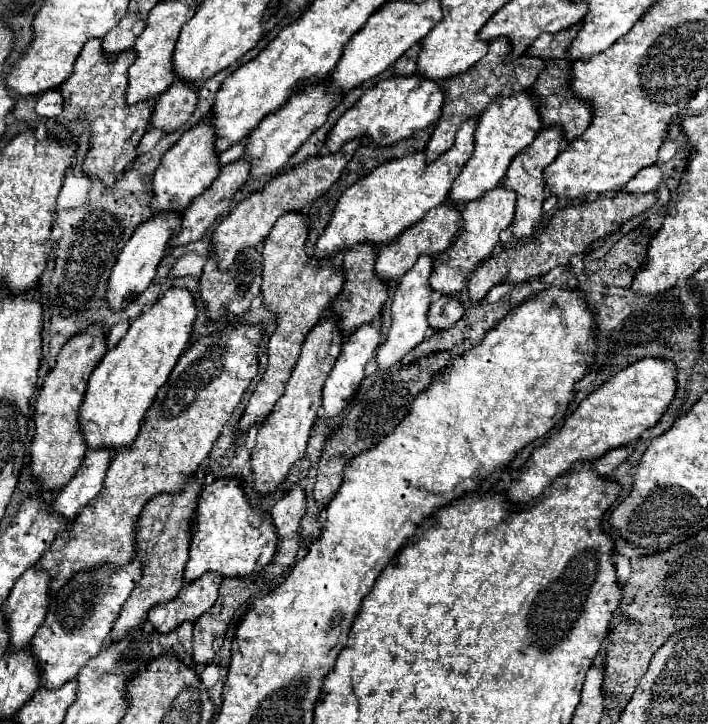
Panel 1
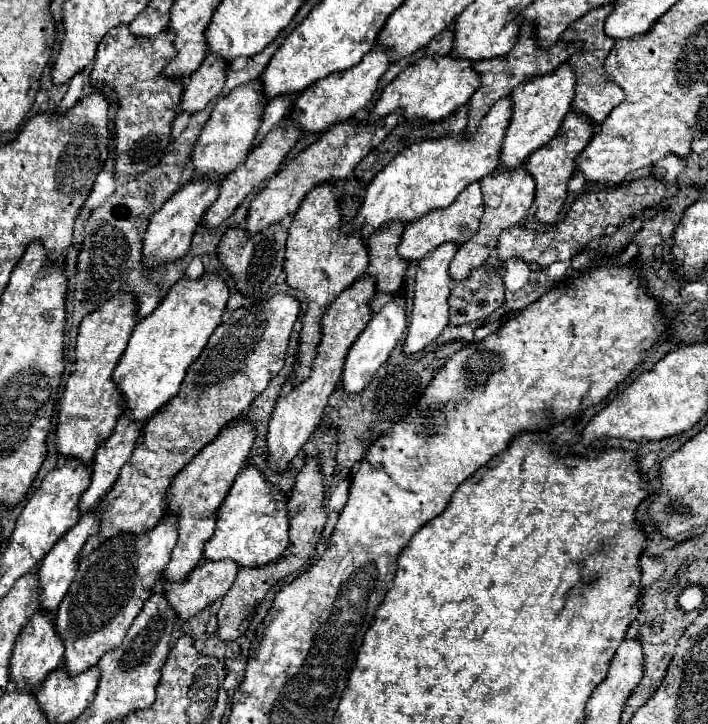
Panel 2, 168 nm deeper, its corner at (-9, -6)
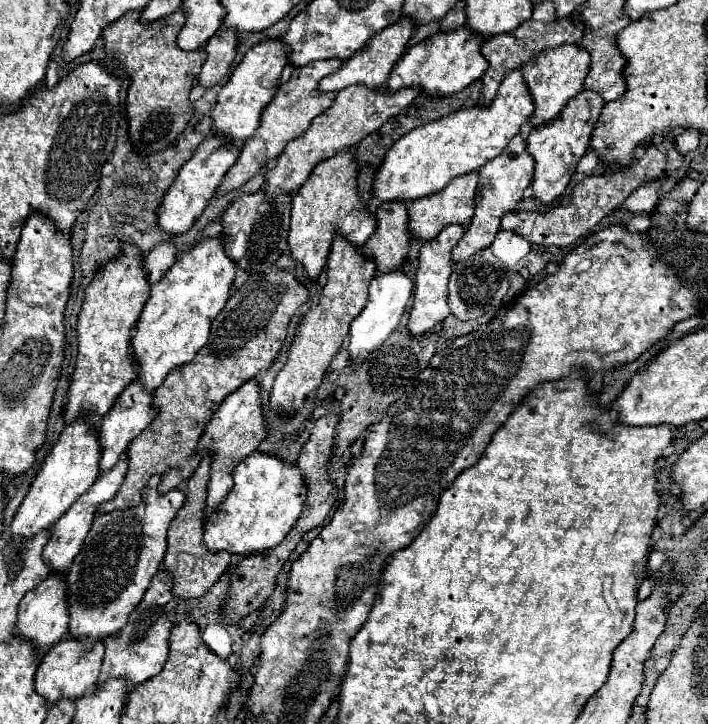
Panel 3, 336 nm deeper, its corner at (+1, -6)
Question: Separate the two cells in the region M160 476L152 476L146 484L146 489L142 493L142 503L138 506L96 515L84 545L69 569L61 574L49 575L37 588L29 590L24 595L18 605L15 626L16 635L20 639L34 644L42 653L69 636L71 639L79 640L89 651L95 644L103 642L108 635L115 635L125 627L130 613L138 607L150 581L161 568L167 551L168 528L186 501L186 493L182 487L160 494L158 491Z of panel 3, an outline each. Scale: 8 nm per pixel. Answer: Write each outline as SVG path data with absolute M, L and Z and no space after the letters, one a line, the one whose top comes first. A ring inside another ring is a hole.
M152 476L146 484L146 489L142 493L142 503L138 506L120 508L96 515L80 553L67 569L67 603L70 613L68 636L83 643L87 651L95 644L103 642L108 635L115 635L125 627L130 613L138 607L150 581L161 568L163 557L167 551L168 528L178 510L184 505L186 493L184 488L176 487L165 494L160 494L158 491L160 476Z
M67 571L49 575L46 580L38 584L37 588L29 590L18 605L16 635L34 644L41 653L69 635L70 613L67 603L66 575Z

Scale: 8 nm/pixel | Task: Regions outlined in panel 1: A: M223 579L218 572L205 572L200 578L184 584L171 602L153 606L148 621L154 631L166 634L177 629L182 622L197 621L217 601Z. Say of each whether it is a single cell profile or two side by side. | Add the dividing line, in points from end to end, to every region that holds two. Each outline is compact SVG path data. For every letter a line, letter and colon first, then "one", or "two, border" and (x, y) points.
A: one

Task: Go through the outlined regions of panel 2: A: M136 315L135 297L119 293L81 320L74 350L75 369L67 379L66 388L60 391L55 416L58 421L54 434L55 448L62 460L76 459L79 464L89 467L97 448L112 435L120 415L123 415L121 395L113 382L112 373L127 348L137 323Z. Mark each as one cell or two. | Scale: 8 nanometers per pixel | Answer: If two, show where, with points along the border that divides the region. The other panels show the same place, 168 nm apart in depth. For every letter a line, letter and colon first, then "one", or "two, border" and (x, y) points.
A: one

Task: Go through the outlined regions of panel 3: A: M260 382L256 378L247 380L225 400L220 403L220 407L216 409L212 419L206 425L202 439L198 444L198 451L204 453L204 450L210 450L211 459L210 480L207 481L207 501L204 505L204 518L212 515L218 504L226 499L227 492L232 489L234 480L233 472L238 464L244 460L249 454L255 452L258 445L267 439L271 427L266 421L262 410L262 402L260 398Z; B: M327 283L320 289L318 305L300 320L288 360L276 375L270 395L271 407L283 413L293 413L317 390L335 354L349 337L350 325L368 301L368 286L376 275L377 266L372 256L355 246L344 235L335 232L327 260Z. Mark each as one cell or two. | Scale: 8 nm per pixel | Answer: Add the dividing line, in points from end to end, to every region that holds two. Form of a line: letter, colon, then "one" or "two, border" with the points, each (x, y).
A: one
B: one

